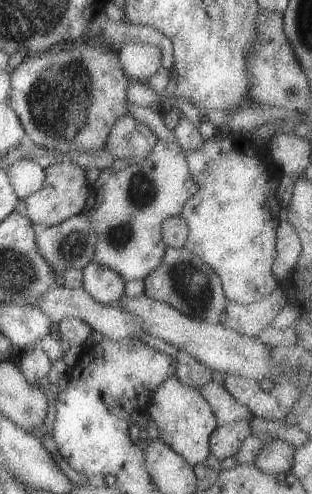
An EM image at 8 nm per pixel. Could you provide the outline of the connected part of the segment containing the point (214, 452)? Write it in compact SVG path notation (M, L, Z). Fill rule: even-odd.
M249 420L218 424L208 441L210 455L218 460L234 456L241 442L249 434L251 434Z

